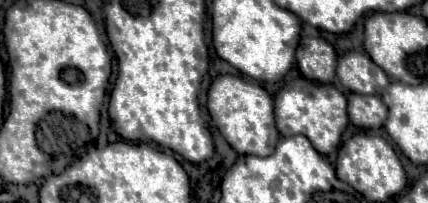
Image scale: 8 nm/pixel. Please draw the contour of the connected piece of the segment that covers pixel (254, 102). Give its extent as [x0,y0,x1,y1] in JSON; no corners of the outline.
[208,76,280,156]

